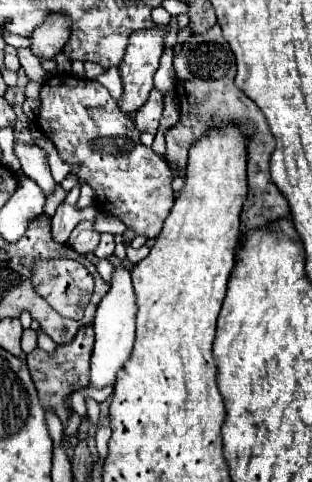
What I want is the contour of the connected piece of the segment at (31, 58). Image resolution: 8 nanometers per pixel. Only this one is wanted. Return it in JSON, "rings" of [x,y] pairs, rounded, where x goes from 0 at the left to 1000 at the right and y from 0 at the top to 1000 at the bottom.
{"rings":[[[61,102],[61,122],[67,122],[67,139],[80,143],[80,156],[93,160],[93,168],[119,168],[138,172],[151,147],[131,135],[131,122],[119,114],[106,114],[93,102]]]}

